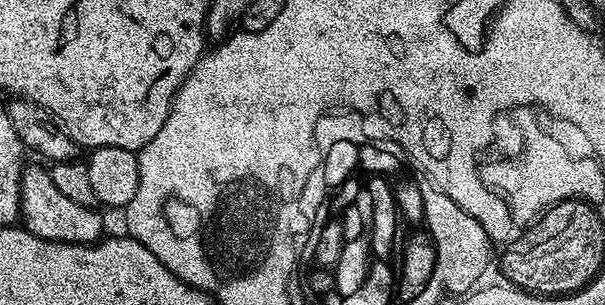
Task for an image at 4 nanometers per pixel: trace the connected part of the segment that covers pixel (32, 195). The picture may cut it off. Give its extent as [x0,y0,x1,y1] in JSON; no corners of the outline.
[20,163,105,244]

